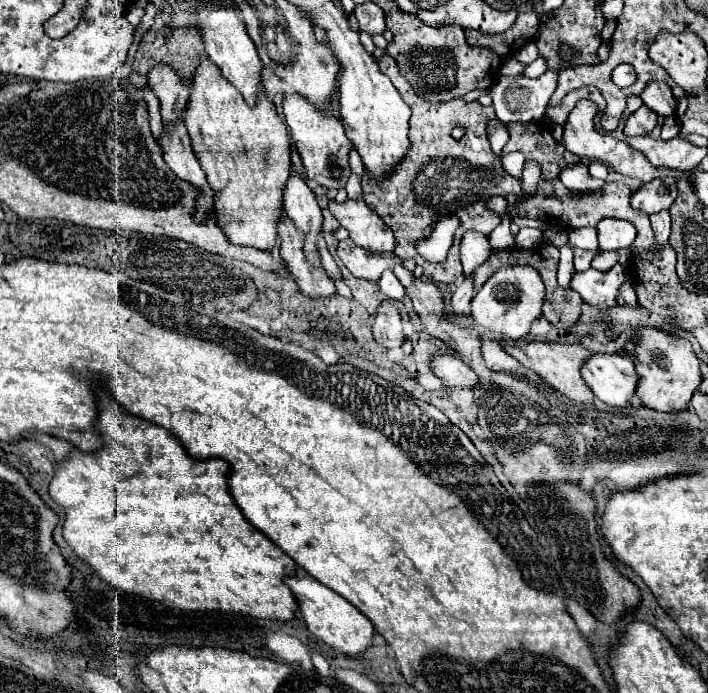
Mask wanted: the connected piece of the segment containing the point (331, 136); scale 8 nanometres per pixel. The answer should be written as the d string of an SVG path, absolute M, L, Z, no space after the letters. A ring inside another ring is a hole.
M286 94L284 96L284 116L286 124L290 128L292 140L296 142L298 154L302 156L306 176L316 180L320 186L328 190L336 190L346 186L346 180L350 176L350 164L348 164L348 152L352 148L352 142L348 140L344 126L340 120L328 112L322 112L312 102L308 102L300 94Z

